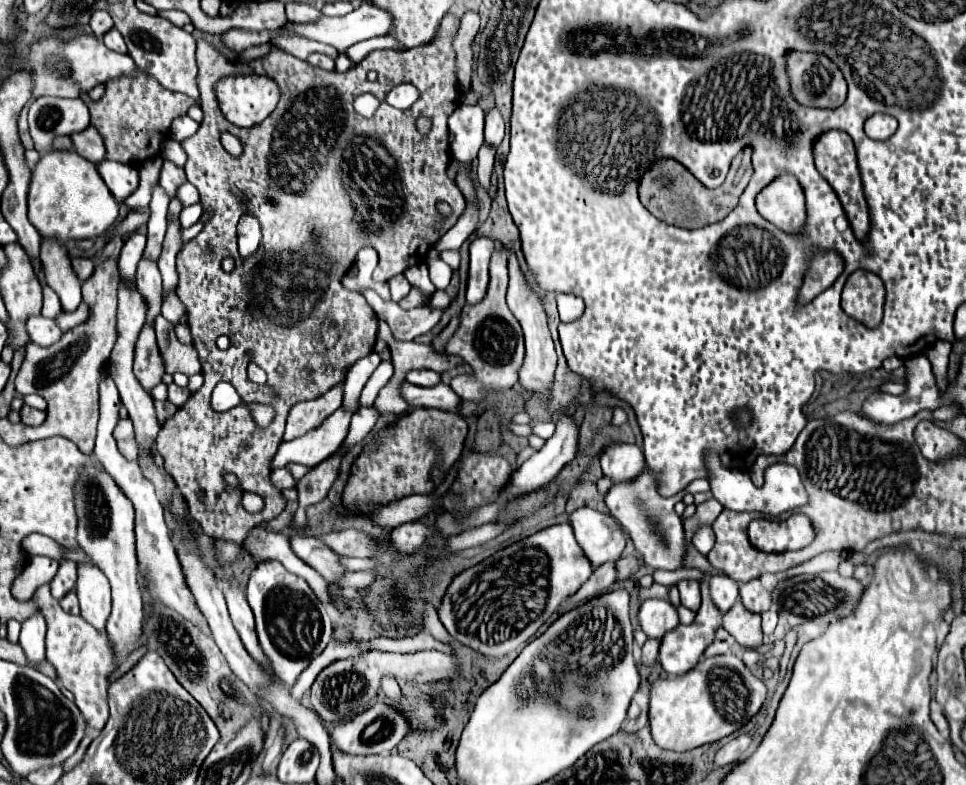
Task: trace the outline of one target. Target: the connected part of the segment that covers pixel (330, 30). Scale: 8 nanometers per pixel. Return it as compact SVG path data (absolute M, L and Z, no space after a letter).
M362 2L358 8L354 8L346 16L338 16L338 18L322 16L322 20L316 20L316 22L310 22L310 24L290 24L290 22L286 22L282 28L286 28L290 34L298 34L298 36L304 36L304 38L310 38L310 40L318 40L318 42L330 44L330 46L338 48L340 52L344 52L346 48L350 48L356 42L386 34L390 30L390 26L392 26L392 18L390 18L388 12L376 8L368 2Z

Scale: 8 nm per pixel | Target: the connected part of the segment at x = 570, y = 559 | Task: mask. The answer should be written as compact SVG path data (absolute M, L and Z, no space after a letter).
M570 524L550 526L516 544L510 544L494 556L454 576L454 580L446 588L446 594L438 608L438 616L454 640L470 646L484 656L500 658L516 650L520 644L528 642L536 634L536 630L556 612L560 602L572 596L590 578L590 574L590 560L578 546Z

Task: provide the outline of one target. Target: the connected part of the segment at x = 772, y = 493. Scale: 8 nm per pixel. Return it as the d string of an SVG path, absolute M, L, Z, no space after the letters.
M706 454L706 466L710 468L710 486L714 498L728 510L734 512L760 512L768 516L778 516L782 512L800 508L808 504L808 494L798 476L798 470L788 464L774 464L766 470L766 482L762 488L756 488L746 472L728 470L720 464L720 458L714 454Z

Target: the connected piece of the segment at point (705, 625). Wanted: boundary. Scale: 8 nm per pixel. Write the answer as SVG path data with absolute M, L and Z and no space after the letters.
M706 574L706 580L702 580L702 606L700 606L700 610L696 612L696 622L692 622L692 624L688 624L688 626L678 626L678 628L674 628L672 632L668 632L668 636L664 636L662 638L662 642L660 642L660 656L658 656L658 660L660 660L660 664L662 664L662 668L668 672L668 674L674 674L674 676L678 676L678 674L686 674L688 670L692 670L696 664L698 664L698 660L700 660L700 656L702 656L702 652L706 650L706 646L714 640L714 630L720 626L720 622L722 622L722 614L720 614L720 610L714 606L714 604L710 604L712 600L710 600L710 592L708 592L708 574Z

